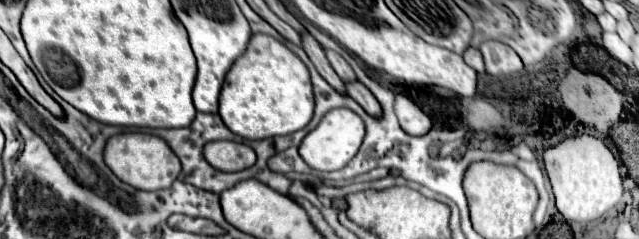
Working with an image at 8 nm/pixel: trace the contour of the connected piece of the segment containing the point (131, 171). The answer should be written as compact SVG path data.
M129 132L129 134L117 134L107 140L105 146L105 164L111 168L111 172L125 184L137 188L137 190L163 190L171 188L171 184L177 180L181 172L181 162L175 156L175 152L169 148L169 144L153 134L141 134L141 132Z

